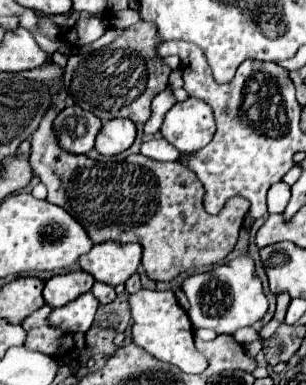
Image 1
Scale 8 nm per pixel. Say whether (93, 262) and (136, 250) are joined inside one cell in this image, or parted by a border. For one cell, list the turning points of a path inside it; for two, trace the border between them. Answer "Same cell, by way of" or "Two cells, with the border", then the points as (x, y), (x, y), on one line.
Same cell, by way of (105, 263)

